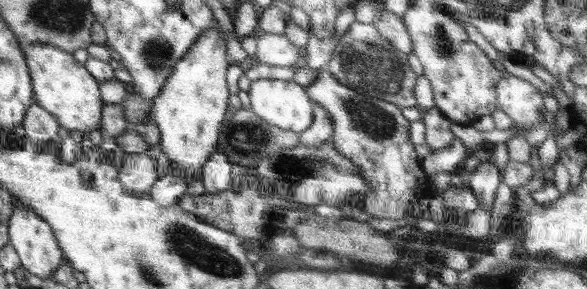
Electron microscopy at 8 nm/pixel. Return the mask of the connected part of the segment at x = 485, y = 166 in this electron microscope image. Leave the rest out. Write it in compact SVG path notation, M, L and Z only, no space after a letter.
M482 163L476 167L476 171L470 173L468 181L470 190L478 201L478 209L490 211L495 201L495 193L501 185L500 171L492 163Z

